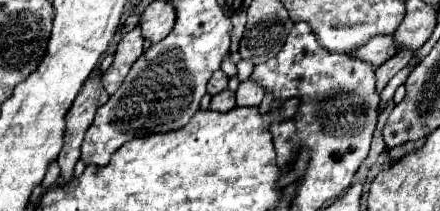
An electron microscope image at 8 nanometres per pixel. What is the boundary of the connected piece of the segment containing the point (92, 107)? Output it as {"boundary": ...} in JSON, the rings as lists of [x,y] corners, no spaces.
{"boundary":[[[99,68],[93,70],[93,74],[87,78],[85,86],[77,94],[73,106],[65,114],[65,136],[63,136],[65,144],[57,158],[57,164],[61,168],[59,184],[67,184],[73,178],[73,166],[79,160],[79,146],[83,142],[83,136],[89,124],[93,122],[97,108],[109,100],[107,92],[101,88],[99,72],[101,72]]]}

